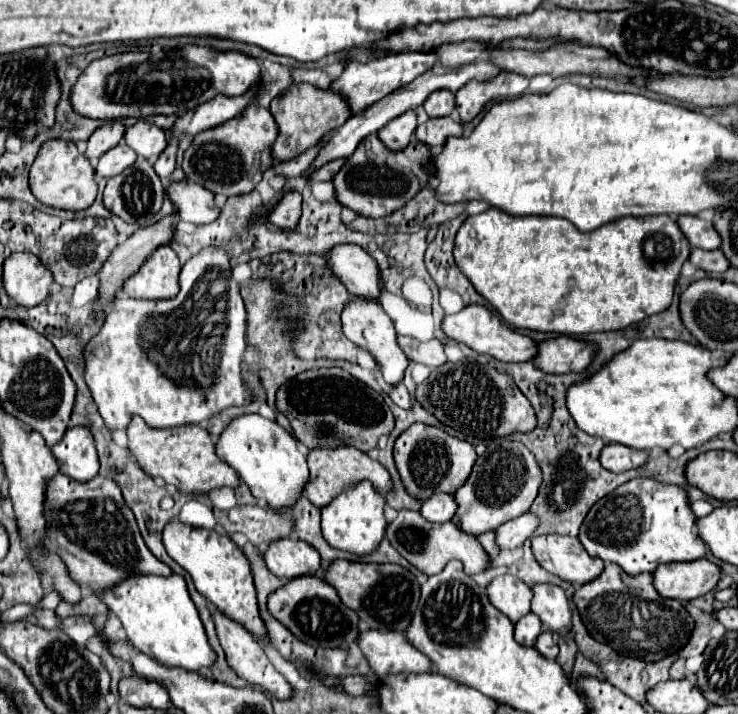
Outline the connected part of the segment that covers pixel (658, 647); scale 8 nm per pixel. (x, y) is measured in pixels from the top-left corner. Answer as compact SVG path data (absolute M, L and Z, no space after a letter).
M605 564L597 580L579 586L573 594L573 602L589 634L619 654L645 662L655 662L677 652L689 640L693 620L679 600L661 598L651 582L651 574L629 576L617 564Z

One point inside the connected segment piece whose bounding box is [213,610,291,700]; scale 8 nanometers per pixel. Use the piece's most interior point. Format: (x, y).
(243, 653)

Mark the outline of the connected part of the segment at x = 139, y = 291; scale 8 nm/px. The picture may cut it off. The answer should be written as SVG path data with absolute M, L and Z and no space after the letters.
M161 246L145 264L141 272L135 272L125 280L123 290L131 298L173 298L177 294L177 276L181 270L181 262L171 246Z

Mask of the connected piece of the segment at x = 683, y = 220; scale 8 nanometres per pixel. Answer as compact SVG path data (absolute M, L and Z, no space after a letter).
M677 216L677 224L693 248L715 250L721 244L713 222L703 216Z

